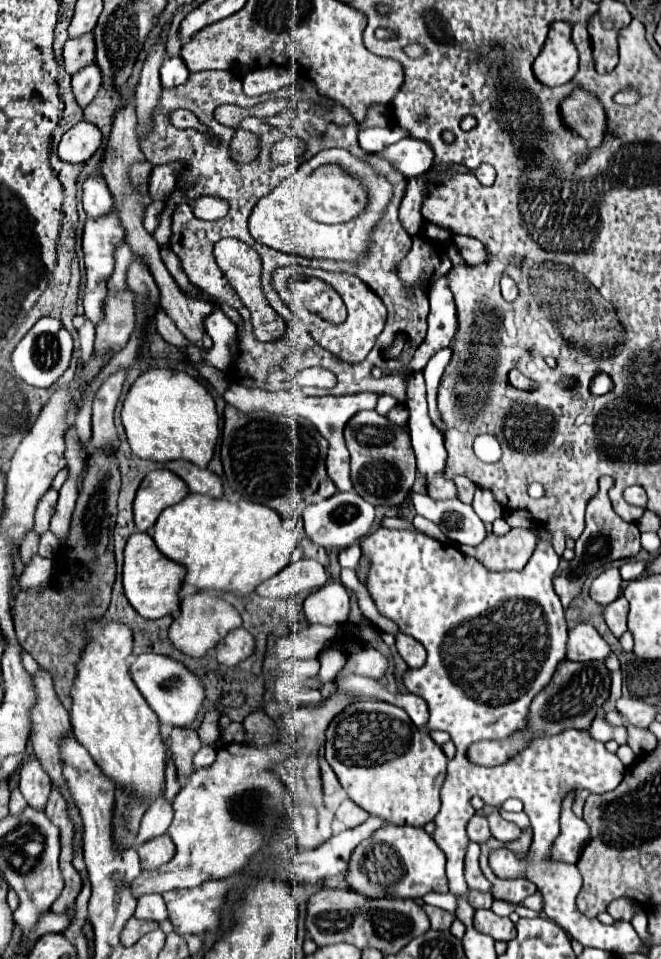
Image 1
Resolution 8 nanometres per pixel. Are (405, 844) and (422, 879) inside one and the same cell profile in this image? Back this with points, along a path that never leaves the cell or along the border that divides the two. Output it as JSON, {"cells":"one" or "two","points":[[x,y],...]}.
{"cells":"one","points":[[408,863]]}

